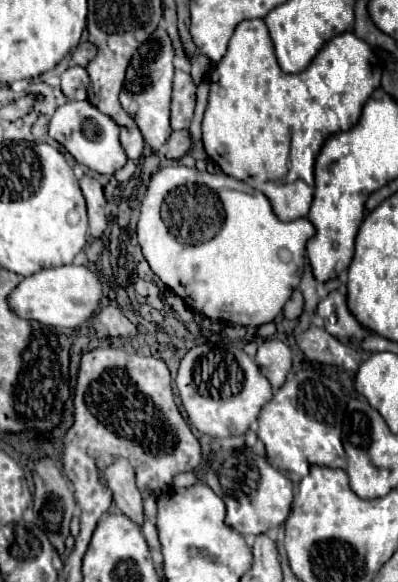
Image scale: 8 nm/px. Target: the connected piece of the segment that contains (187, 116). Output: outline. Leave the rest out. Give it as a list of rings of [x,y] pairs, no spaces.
[[[175,69],[173,79],[173,101],[171,101],[171,127],[173,129],[189,129],[195,109],[195,91],[197,85],[193,83],[191,75]]]

